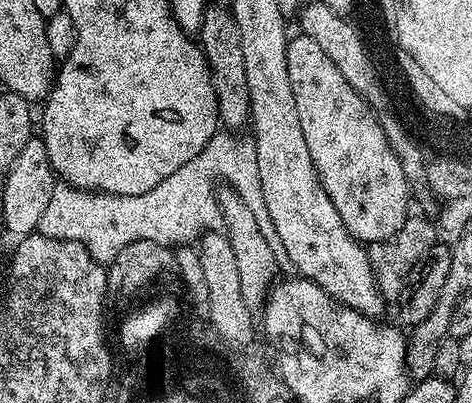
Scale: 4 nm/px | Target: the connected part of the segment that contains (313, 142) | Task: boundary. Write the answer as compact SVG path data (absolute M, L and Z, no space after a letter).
M308 34L296 35L287 43L289 84L293 84L301 132L305 132L305 144L321 184L355 239L364 244L385 240L405 224L407 205L413 202L401 160L397 160L381 128L379 115L347 83L337 64L325 54L325 48Z

